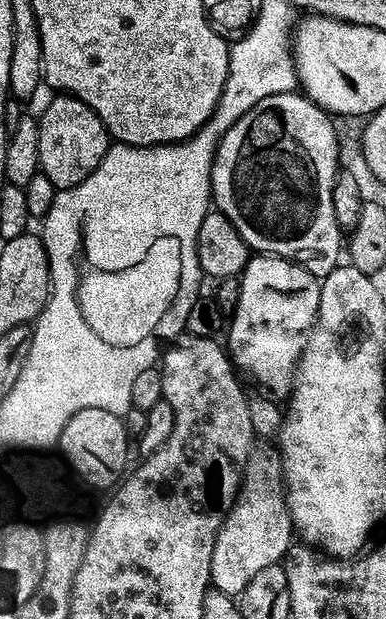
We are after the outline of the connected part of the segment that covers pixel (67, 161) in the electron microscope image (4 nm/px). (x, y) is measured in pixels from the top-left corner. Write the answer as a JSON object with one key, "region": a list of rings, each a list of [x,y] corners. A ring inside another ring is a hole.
{"region":[[[57,94],[51,106],[43,111],[37,120],[37,129],[40,175],[51,178],[51,182],[59,190],[83,182],[83,178],[87,178],[87,174],[91,174],[95,166],[99,166],[111,143],[110,134],[95,110],[91,110],[91,106],[81,100],[64,94]]]}

